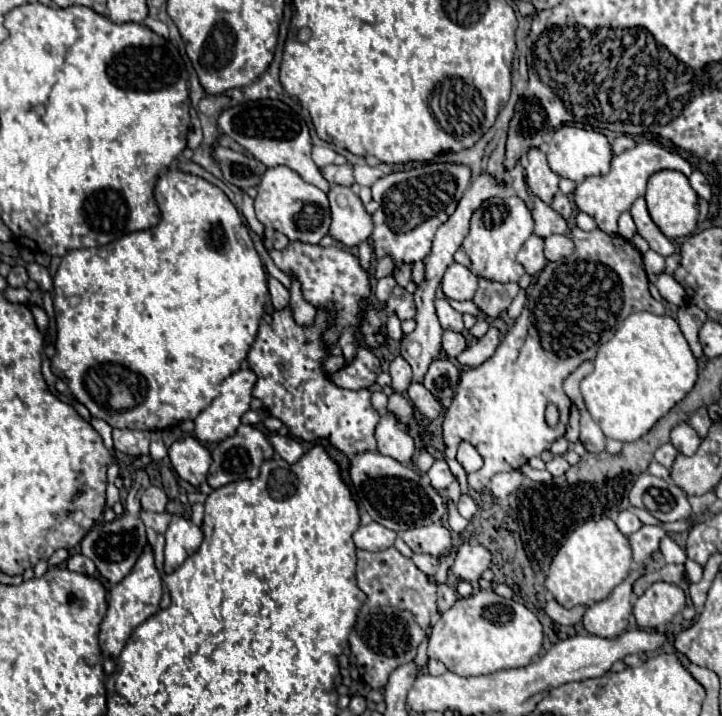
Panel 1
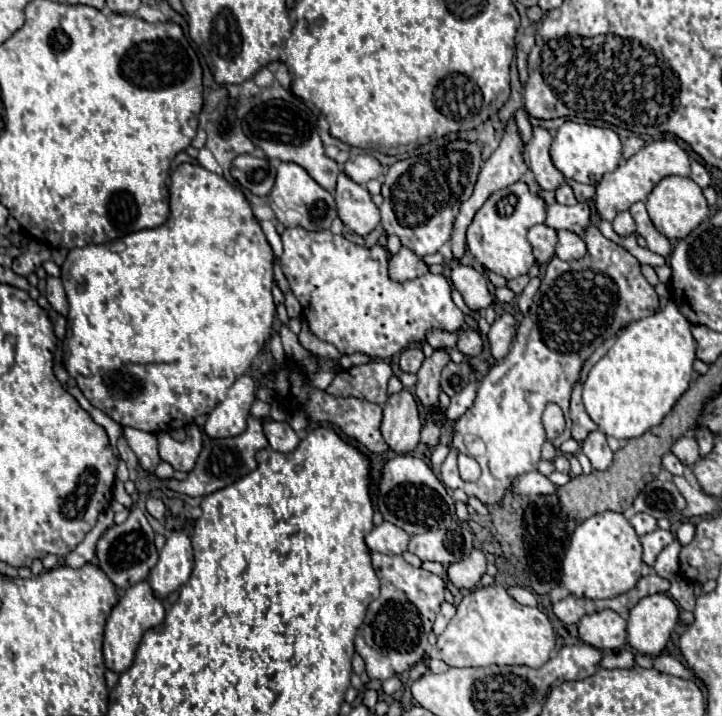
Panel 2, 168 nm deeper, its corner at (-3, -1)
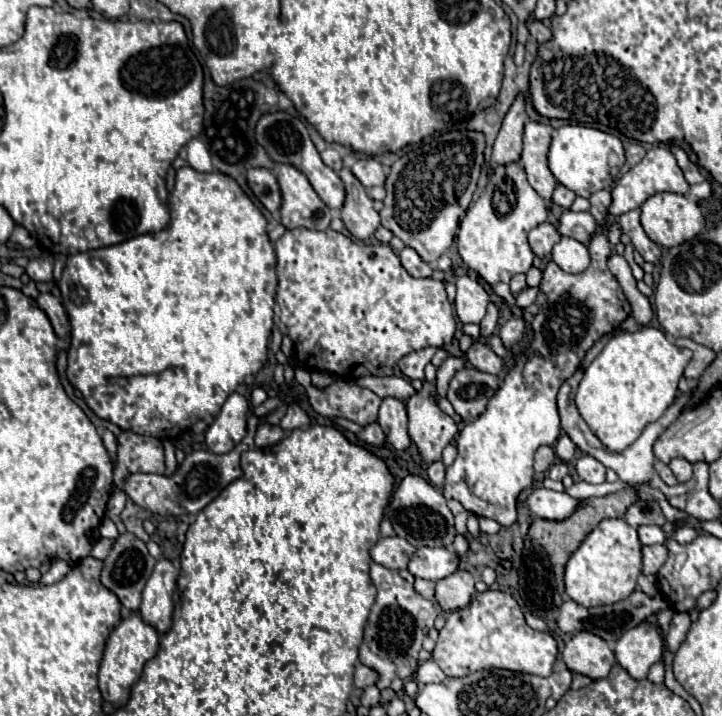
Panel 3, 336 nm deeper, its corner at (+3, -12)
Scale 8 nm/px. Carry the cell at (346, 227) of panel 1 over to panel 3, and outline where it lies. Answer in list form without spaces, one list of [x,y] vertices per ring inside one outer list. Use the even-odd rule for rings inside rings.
[[[342,168],[338,176],[346,188],[346,200],[342,206],[342,222],[354,238],[368,240],[374,234],[374,230],[380,226],[380,216],[372,208],[372,198],[368,198],[364,186],[352,176],[348,168]]]

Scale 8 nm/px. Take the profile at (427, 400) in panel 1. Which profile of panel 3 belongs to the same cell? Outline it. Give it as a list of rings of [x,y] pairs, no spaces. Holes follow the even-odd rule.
[[[436,460],[436,462],[432,462],[432,464],[428,466],[428,480],[430,480],[434,486],[442,488],[442,482],[444,482],[444,464],[442,464],[440,460]]]

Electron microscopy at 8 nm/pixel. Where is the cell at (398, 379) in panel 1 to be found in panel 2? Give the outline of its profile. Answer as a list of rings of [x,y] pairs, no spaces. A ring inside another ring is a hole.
[[[408,347],[400,355],[400,367],[406,373],[416,373],[424,361],[424,353],[420,347]]]

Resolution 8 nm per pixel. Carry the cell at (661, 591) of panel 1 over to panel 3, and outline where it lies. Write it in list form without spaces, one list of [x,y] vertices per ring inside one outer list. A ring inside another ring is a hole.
[[[642,622],[620,636],[614,654],[630,676],[642,680],[646,678],[648,668],[662,660],[662,648],[664,642],[658,626],[652,622]]]

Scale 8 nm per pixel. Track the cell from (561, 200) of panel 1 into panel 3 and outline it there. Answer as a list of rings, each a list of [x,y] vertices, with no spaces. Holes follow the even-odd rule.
[[[558,184],[556,190],[554,190],[554,194],[552,194],[552,202],[558,204],[558,206],[562,206],[564,210],[568,210],[568,208],[572,206],[574,198],[576,198],[576,194],[570,192],[570,190],[568,190],[566,186],[562,186],[562,184]]]

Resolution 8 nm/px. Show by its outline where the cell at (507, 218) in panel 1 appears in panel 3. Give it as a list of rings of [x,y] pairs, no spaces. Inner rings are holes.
[[[516,162],[500,166],[492,174],[482,196],[468,208],[466,216],[460,222],[456,240],[458,254],[464,264],[470,270],[478,272],[490,286],[496,282],[510,282],[512,276],[526,274],[532,268],[534,254],[528,246],[526,236],[532,228],[546,222],[546,218],[548,210],[544,206],[544,200],[528,184],[520,164]]]

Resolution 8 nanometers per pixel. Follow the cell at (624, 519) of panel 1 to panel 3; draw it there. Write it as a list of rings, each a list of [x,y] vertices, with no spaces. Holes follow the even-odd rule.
[[[642,526],[638,528],[638,538],[642,544],[664,544],[666,536],[660,526]]]

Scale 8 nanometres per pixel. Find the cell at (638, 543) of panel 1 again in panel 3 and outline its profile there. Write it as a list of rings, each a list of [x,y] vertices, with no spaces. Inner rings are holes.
[[[664,544],[656,546],[642,546],[642,558],[644,558],[644,574],[658,574],[660,566],[668,558],[668,548]]]

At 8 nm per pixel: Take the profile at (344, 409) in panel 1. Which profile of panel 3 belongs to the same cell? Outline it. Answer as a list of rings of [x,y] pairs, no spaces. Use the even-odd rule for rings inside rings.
[[[374,422],[374,424],[366,424],[356,436],[358,436],[360,442],[364,442],[364,444],[368,444],[368,446],[380,448],[380,446],[384,444],[384,432],[382,432],[382,428],[380,428],[376,422]]]

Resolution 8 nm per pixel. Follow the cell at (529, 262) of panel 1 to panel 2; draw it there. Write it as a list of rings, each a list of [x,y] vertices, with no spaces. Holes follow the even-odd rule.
[[[534,225],[528,231],[528,241],[534,247],[536,261],[542,265],[542,263],[548,263],[554,257],[554,247],[556,247],[556,241],[558,241],[558,233],[556,233],[556,229],[552,229],[548,225]]]

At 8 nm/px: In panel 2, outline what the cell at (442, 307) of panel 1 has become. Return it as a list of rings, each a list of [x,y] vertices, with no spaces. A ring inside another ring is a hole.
[[[292,227],[282,233],[284,255],[282,271],[290,283],[294,297],[302,305],[302,317],[308,329],[322,341],[332,343],[342,355],[366,353],[368,357],[392,357],[410,345],[426,341],[426,331],[460,331],[464,327],[464,313],[454,305],[450,297],[450,283],[444,275],[426,273],[422,277],[398,283],[388,275],[388,251],[382,245],[364,247],[348,241],[344,235],[324,231],[306,231],[304,227]]]

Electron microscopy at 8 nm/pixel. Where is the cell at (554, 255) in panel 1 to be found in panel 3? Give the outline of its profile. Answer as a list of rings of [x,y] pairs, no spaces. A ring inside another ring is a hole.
[[[562,236],[560,242],[552,248],[552,260],[570,274],[578,274],[582,270],[588,268],[590,264],[590,256],[588,256],[588,248],[574,240],[574,238],[566,238]]]

